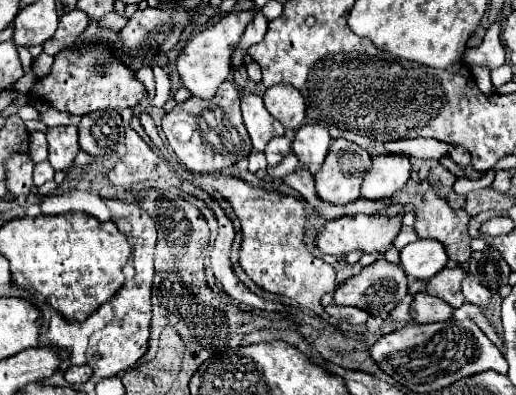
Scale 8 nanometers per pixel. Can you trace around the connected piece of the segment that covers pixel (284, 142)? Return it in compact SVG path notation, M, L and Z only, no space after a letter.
M287 135L283 137L277 137L277 139L271 139L267 143L267 149L265 149L265 157L267 157L267 165L277 165L283 161L283 157L291 151L291 139Z

